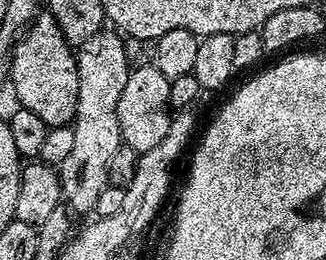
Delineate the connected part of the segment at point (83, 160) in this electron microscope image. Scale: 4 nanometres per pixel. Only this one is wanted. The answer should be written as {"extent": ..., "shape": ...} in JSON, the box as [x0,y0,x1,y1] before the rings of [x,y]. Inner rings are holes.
{"extent":[58,28,130,215],"shape":[[[104,28],[76,54],[78,68],[78,108],[70,125],[74,144],[66,160],[58,164],[60,193],[69,211],[77,215],[95,211],[98,192],[110,185],[108,169],[114,152],[122,145],[118,128],[118,96],[126,88],[130,67],[124,51],[124,38],[115,29]],[[77,210],[77,211],[76,211]]]}

